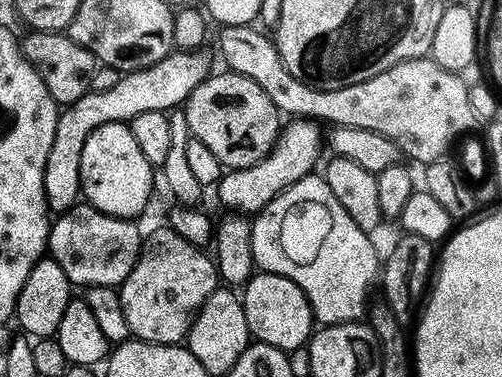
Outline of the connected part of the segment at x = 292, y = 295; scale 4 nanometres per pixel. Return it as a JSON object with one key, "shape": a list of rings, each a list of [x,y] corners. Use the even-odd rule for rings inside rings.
{"shape":[[[258,271],[241,288],[240,298],[244,317],[248,317],[248,329],[257,342],[267,343],[287,353],[309,344],[316,327],[314,310],[310,308],[306,294],[295,283],[288,281],[288,277]]]}

